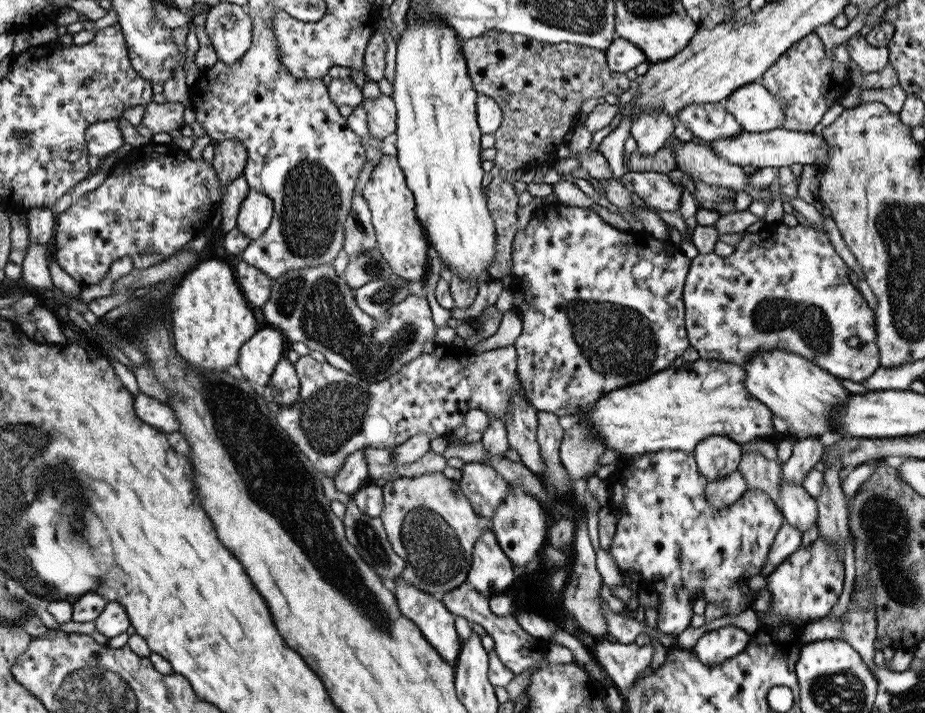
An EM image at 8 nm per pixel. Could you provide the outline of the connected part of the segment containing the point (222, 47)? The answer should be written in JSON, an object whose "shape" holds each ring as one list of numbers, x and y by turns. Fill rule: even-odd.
{"shape":[[222,1,210,7,205,29,216,49,216,57,227,66,245,58,253,46,252,18,241,5]]}

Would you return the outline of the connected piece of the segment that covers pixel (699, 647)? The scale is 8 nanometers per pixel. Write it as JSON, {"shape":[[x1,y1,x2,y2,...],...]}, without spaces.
{"shape":[[736,626,706,631,691,652,702,664,721,664,746,650,751,635]]}

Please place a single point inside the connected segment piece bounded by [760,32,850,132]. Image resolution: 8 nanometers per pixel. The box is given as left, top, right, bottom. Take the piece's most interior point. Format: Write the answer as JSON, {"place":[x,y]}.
{"place":[808,82]}

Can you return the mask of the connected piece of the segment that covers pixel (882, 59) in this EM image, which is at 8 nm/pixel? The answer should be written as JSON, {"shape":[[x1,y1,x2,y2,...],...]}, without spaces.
{"shape":[[852,35,846,47,850,58,862,68,864,74,879,72,888,64,888,46,874,47,866,41,865,36]]}

